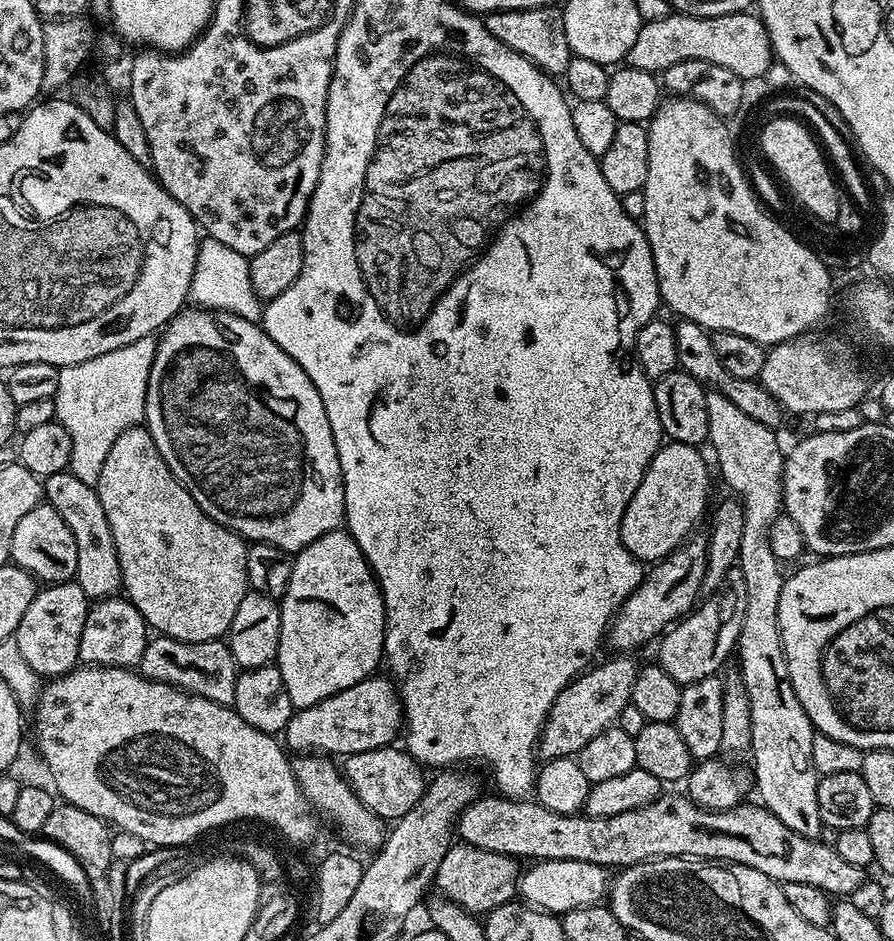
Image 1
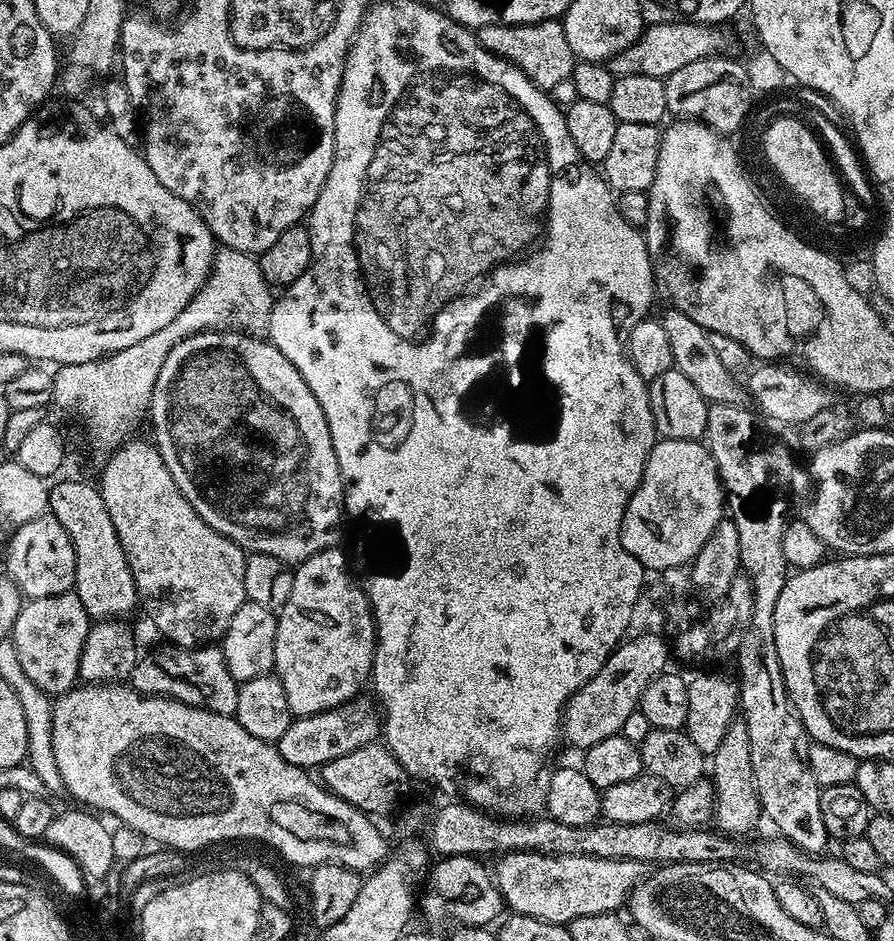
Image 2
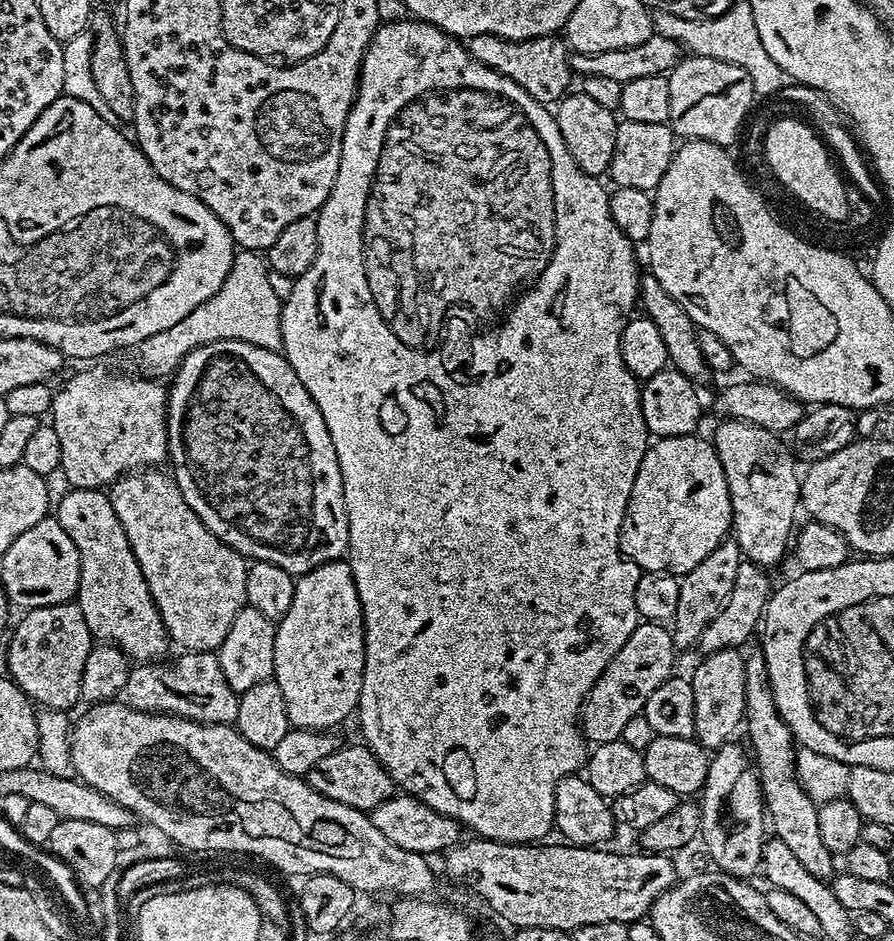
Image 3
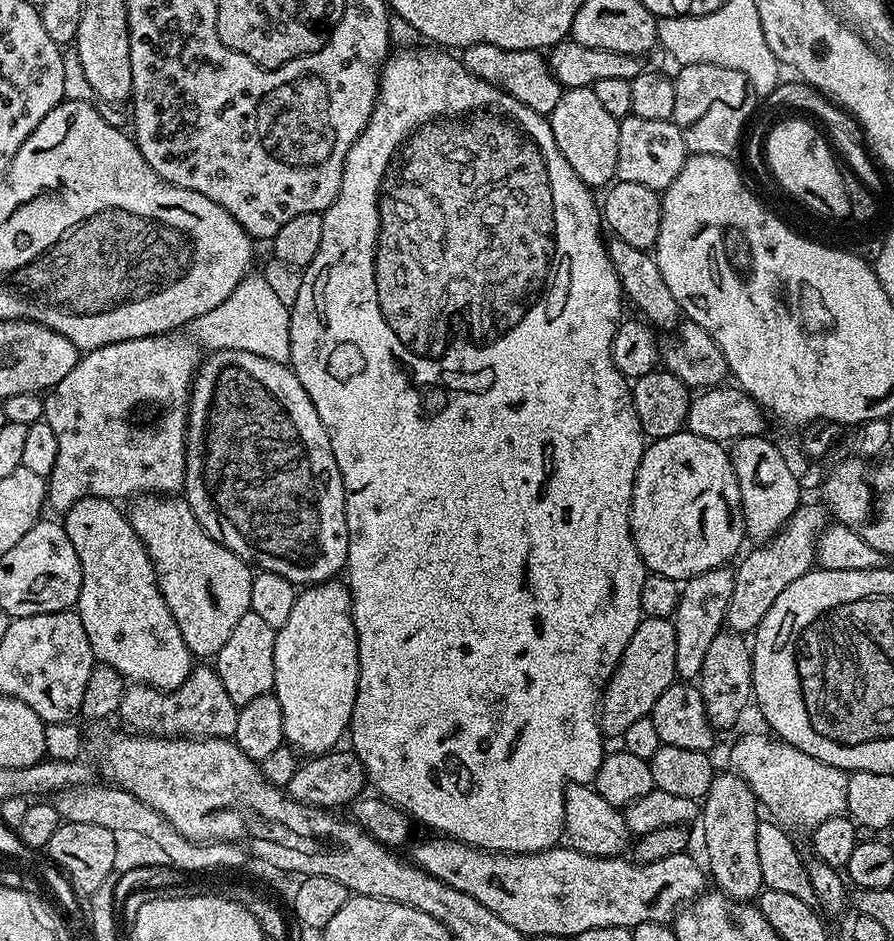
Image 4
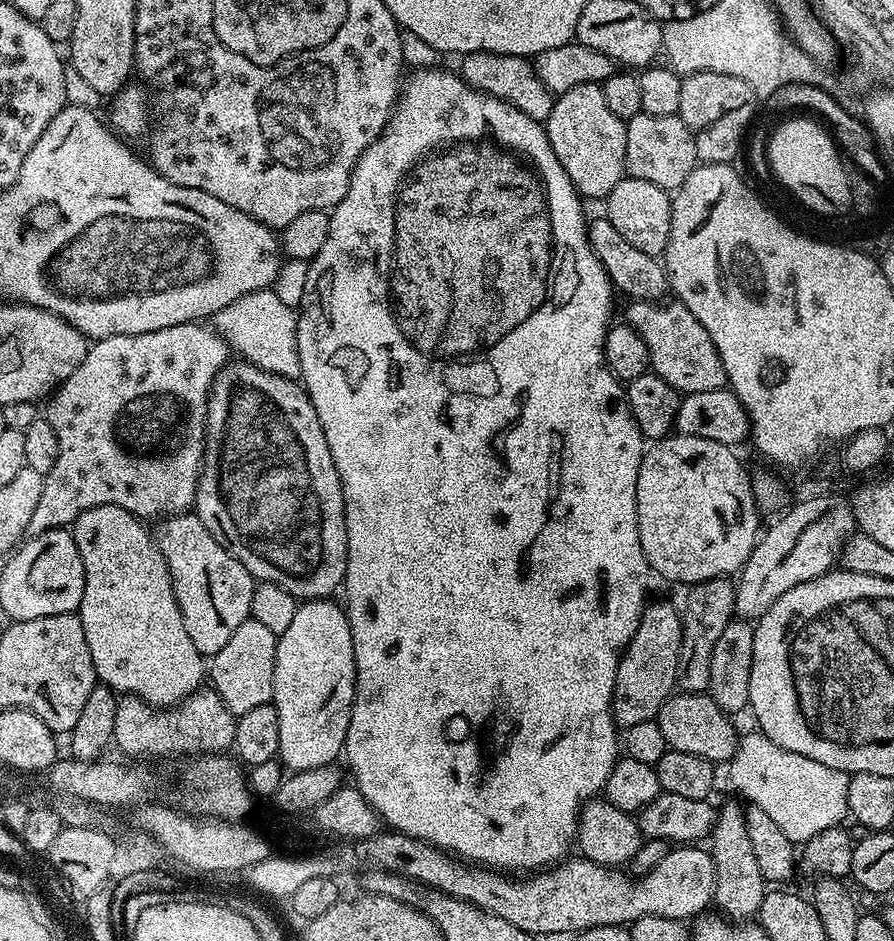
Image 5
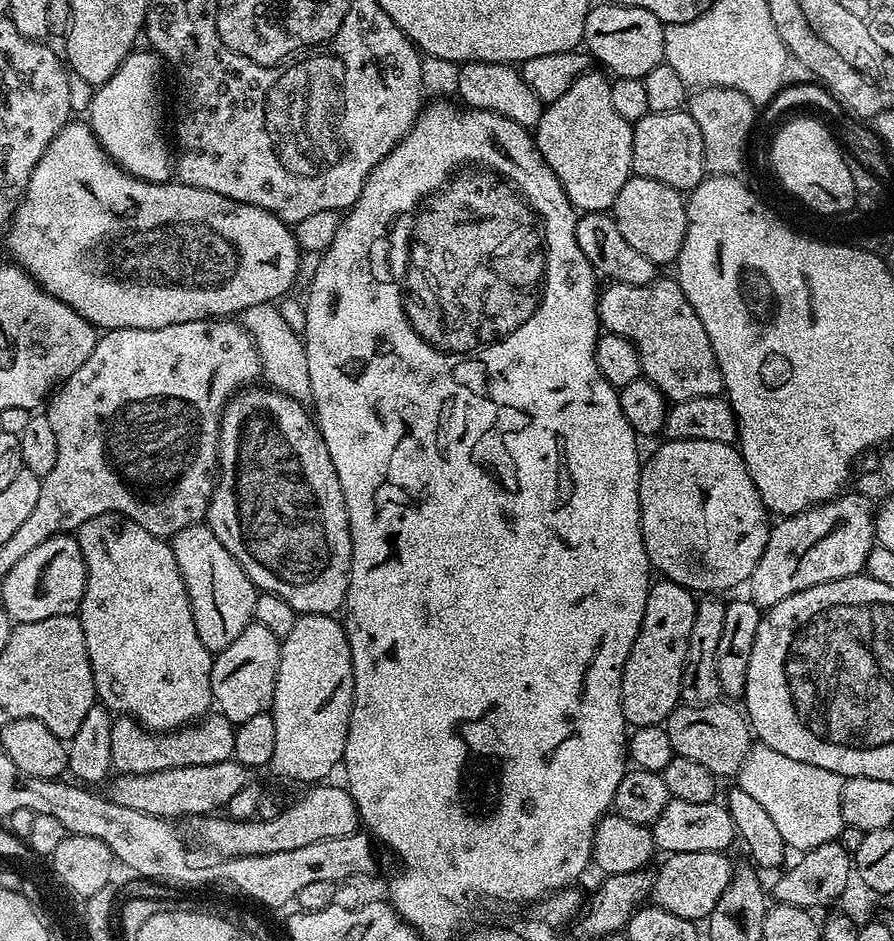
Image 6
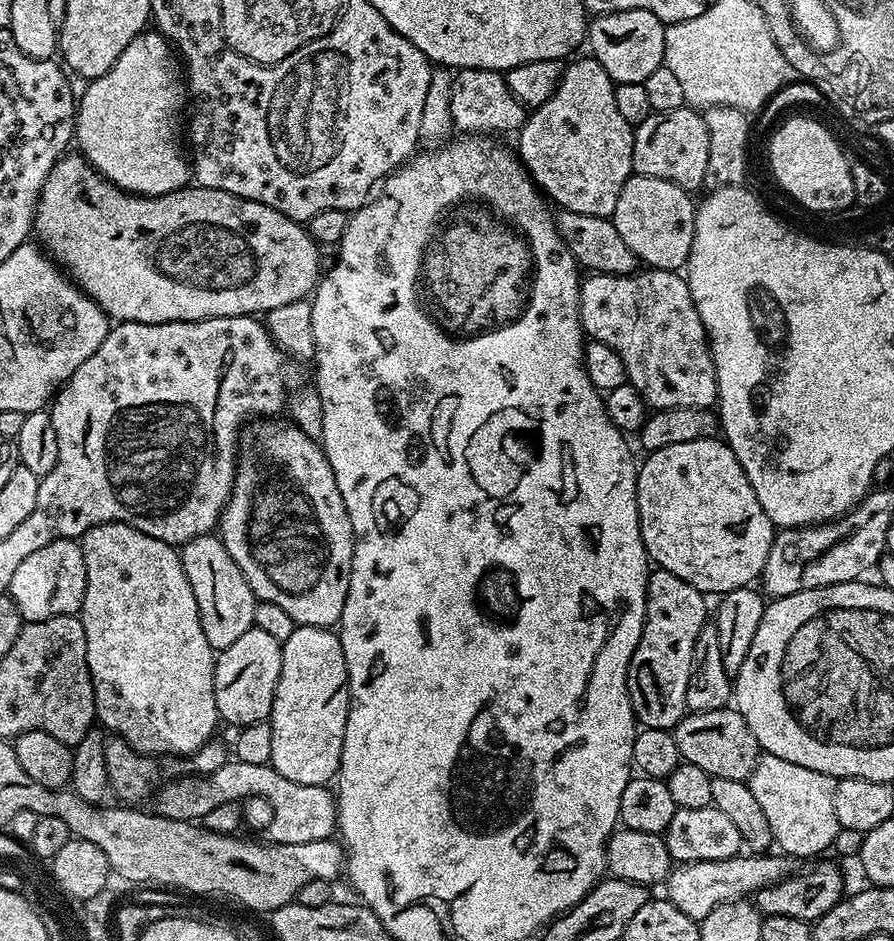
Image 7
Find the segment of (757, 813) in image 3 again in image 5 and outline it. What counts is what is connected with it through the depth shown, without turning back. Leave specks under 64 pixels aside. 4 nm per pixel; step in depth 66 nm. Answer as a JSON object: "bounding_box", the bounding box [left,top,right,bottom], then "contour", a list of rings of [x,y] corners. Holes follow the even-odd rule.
{"bounding_box":[710,804,766,922],"contour":[[[728,804],[717,811],[716,826],[712,830],[710,843],[710,855],[716,871],[715,907],[720,907],[725,912],[723,915],[732,922],[747,921],[744,920],[747,916],[755,917],[762,906],[766,881],[762,870],[758,870],[754,850],[750,847],[750,834],[746,834],[744,808],[741,805]]]}

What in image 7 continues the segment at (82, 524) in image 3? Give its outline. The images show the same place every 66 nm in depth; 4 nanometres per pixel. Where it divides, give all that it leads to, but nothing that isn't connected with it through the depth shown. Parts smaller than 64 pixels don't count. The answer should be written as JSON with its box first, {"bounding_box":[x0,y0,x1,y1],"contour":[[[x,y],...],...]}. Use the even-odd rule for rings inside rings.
{"bounding_box":[78,522,221,758],"contour":[[[106,522],[90,529],[78,540],[84,561],[86,562],[86,594],[78,613],[82,622],[82,630],[86,630],[86,662],[90,670],[90,678],[94,686],[94,702],[96,718],[109,733],[125,740],[135,752],[143,752],[145,756],[157,758],[187,758],[200,751],[203,744],[209,743],[216,732],[216,724],[221,723],[218,706],[214,698],[214,670],[217,653],[206,642],[206,634],[202,630],[202,618],[198,614],[198,598],[194,598],[194,590],[190,590],[190,578],[186,578],[186,570],[180,561],[179,551],[173,545],[162,542],[158,538],[150,538],[129,524],[122,522]]]}

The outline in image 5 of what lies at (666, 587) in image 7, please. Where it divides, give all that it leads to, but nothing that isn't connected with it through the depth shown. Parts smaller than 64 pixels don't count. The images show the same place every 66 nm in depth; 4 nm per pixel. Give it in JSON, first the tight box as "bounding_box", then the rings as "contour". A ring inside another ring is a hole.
{"bounding_box":[612,603,682,730],"contour":[[[649,603],[636,633],[620,657],[612,695],[612,718],[627,730],[647,720],[655,720],[660,708],[676,688],[678,654],[682,642],[681,613],[672,604]]]}

